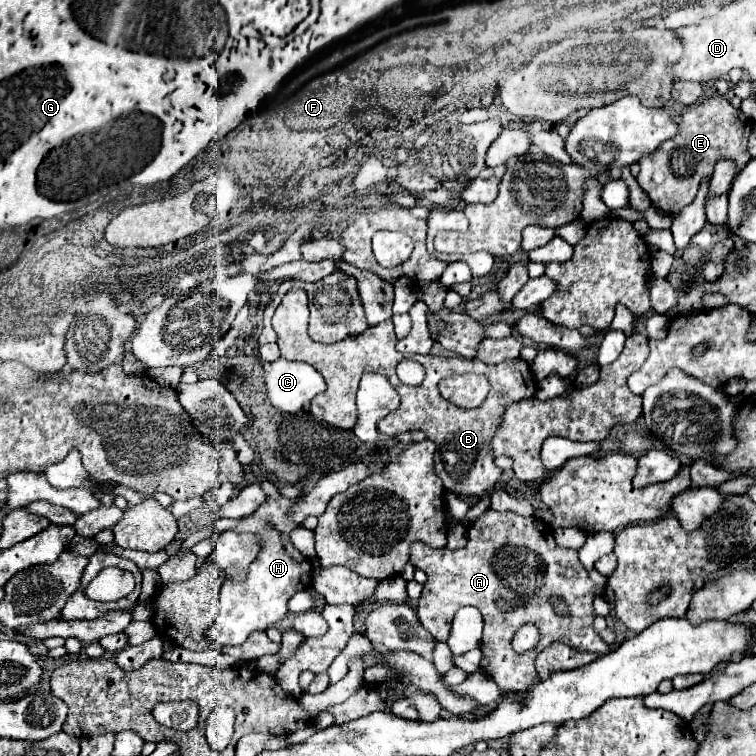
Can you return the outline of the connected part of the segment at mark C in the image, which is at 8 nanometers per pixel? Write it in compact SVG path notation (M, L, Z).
M277 358L265 372L265 388L273 408L295 414L303 410L315 396L325 392L325 380L313 366L305 362Z

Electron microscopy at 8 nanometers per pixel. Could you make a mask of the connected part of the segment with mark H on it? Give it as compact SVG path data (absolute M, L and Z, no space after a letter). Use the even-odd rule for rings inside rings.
M279 494L279 496L269 496L267 502L259 506L259 512L255 512L255 514L249 516L249 518L243 518L243 520L239 522L239 526L233 528L235 532L249 532L249 534L253 534L253 536L259 540L261 550L259 550L257 558L253 560L253 564L249 566L249 576L247 576L245 582L226 580L225 584L223 584L221 598L219 598L219 608L221 608L221 610L219 610L219 618L217 618L217 622L215 622L215 624L211 626L211 630L209 630L209 638L211 638L213 642L217 642L219 646L239 646L239 644L243 644L243 642L247 640L249 634L253 634L253 632L257 632L257 630L267 630L267 628L273 626L275 622L283 620L283 618L287 616L287 612L289 612L289 610L287 610L289 598L291 598L297 590L307 588L307 584L311 582L311 564L309 564L309 560L305 560L305 556L293 546L293 542L291 542L291 538L289 538L289 534L297 528L297 526L293 526L293 520L289 518L289 510L291 510L291 506L293 506L295 502L297 502L297 500L289 500L289 498L285 498L283 494Z

